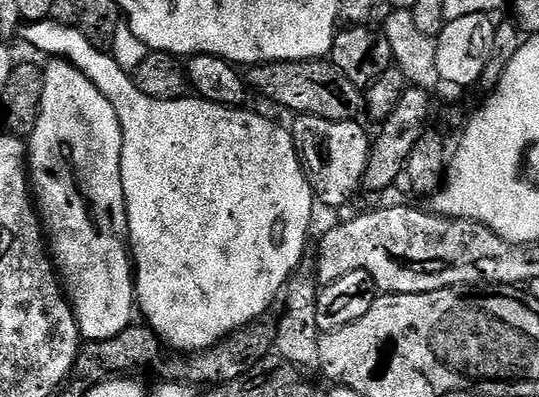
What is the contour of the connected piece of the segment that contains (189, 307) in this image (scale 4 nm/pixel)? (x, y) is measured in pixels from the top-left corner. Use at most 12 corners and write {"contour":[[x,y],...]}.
{"contour":[[24,24],[121,123],[137,309],[200,353],[300,268],[317,202],[247,107],[145,95]]}

